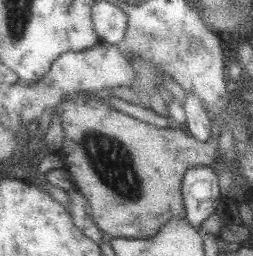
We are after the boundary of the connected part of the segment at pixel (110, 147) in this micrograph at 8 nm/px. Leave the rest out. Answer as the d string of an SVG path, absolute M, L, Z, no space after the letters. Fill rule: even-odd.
M102 94L65 96L53 111L59 116L63 131L61 148L56 152L62 168L71 175L73 188L89 203L92 221L111 238L141 240L153 236L171 217L184 218L180 188L185 170L189 166L208 166L219 158L215 138L199 142L175 126L163 129L135 119L111 107Z

